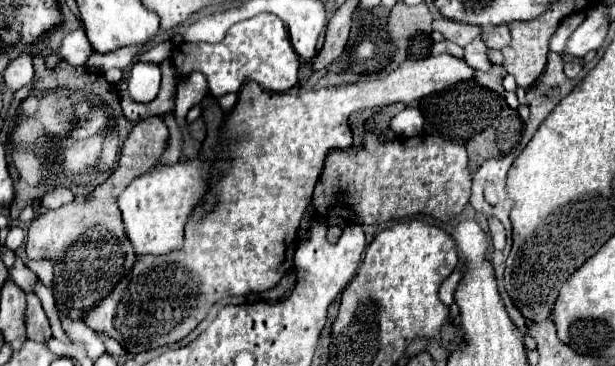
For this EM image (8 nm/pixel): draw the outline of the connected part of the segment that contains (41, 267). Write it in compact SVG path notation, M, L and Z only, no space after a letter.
M31 260L27 262L27 266L39 276L39 280L53 290L53 266L49 260Z

